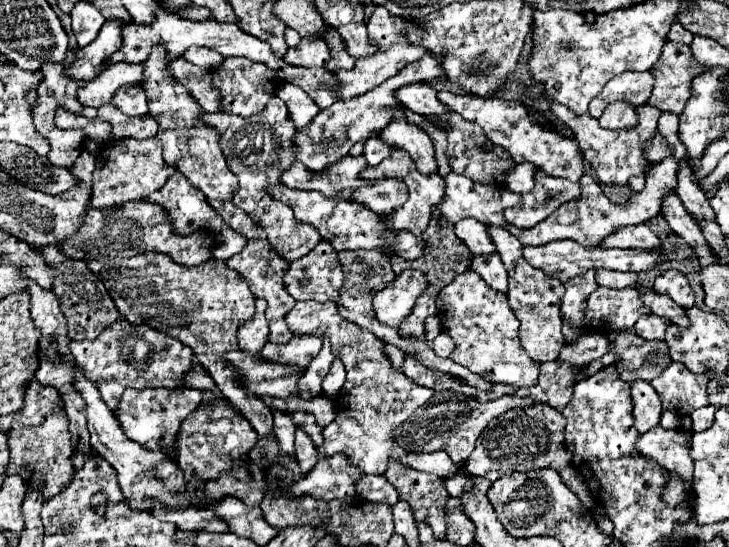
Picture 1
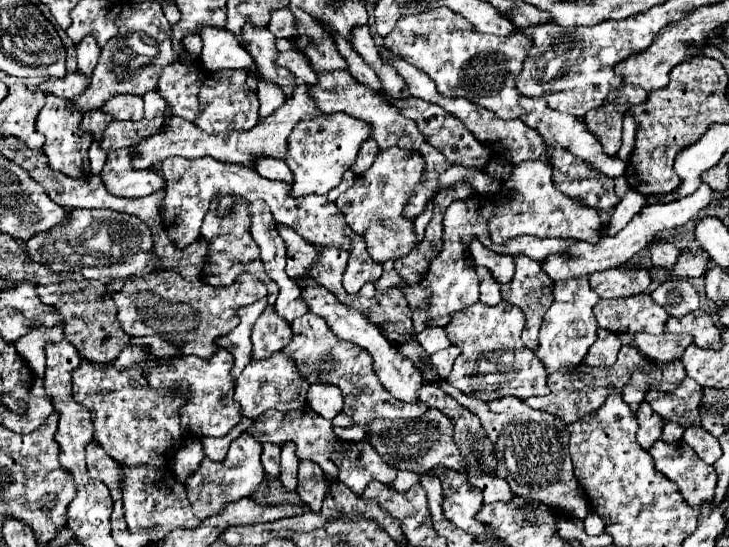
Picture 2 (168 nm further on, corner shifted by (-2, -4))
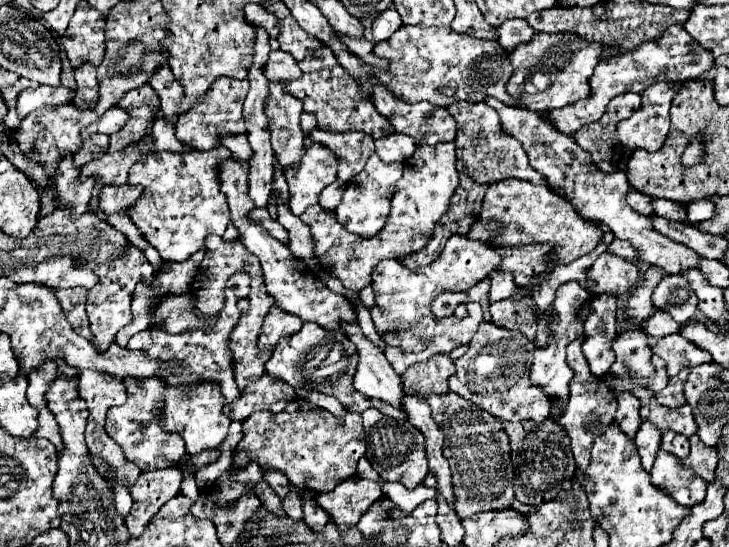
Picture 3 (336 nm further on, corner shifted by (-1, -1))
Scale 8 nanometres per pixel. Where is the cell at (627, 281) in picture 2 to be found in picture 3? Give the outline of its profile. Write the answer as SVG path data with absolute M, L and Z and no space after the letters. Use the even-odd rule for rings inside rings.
M604 252L598 256L594 266L588 270L588 288L594 294L628 294L640 284L642 272L636 264L618 258L616 254Z

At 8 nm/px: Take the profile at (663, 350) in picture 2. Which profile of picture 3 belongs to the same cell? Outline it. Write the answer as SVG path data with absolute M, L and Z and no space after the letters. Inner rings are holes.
M670 334L660 338L652 346L652 352L658 354L662 360L666 360L668 376L676 376L682 368L694 368L704 362L712 362L706 350L700 350L696 344L682 338L680 334Z

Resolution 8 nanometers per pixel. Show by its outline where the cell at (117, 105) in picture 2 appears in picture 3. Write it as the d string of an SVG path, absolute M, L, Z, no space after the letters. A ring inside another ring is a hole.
M112 106L110 110L104 112L104 116L100 120L96 120L88 128L84 128L80 136L82 136L82 140L88 140L92 134L108 134L108 136L112 136L126 124L126 120L128 120L128 114L122 108Z

